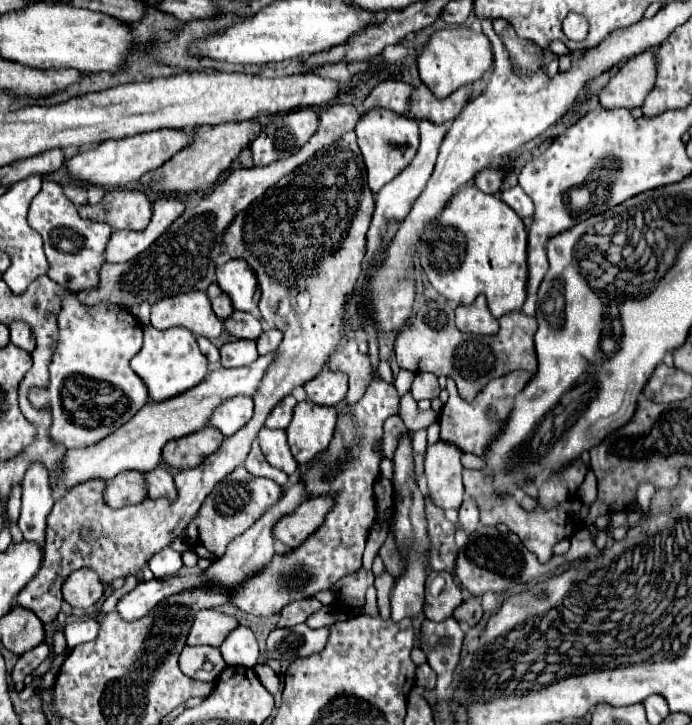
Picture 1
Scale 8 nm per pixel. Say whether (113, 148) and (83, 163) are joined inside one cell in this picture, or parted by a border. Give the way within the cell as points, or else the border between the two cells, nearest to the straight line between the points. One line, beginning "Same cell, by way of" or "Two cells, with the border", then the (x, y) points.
Same cell, by way of (98, 162)

